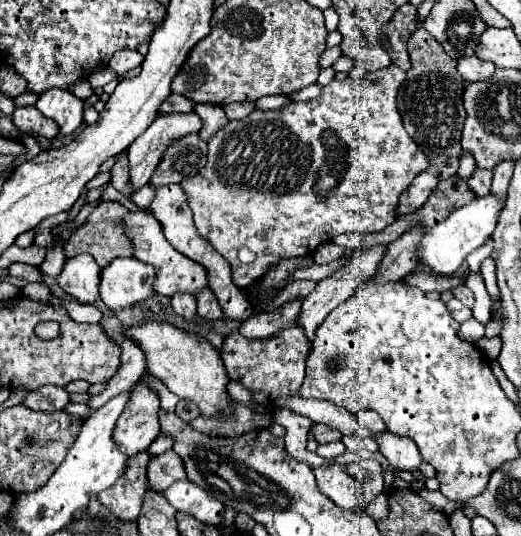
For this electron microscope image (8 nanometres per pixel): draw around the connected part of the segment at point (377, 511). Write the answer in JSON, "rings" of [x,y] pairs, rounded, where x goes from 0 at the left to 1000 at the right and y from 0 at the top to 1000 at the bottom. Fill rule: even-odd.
{"rings":[[[727,922],[716,937],[708,937],[708,944],[701,948],[701,955],[704,955],[712,966],[720,966],[720,970],[739,966],[739,963],[743,963],[743,955],[747,955],[743,925],[739,925],[739,922]]]}

